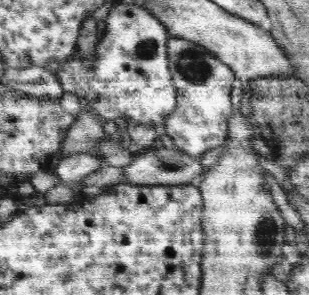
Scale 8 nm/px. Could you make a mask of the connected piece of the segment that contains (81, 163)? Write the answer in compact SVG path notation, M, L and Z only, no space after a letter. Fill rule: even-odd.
M91 152L69 154L54 161L51 170L67 184L68 181L81 181L101 168L99 157Z

